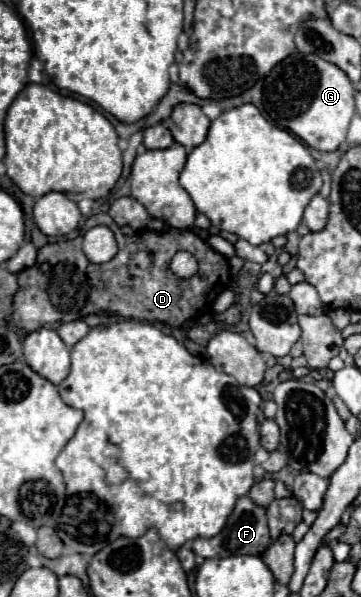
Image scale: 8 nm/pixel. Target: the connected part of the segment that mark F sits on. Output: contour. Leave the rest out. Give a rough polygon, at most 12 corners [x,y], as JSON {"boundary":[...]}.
{"boundary":[[240,497],[226,527],[194,539],[202,557],[262,555],[266,509]]}

